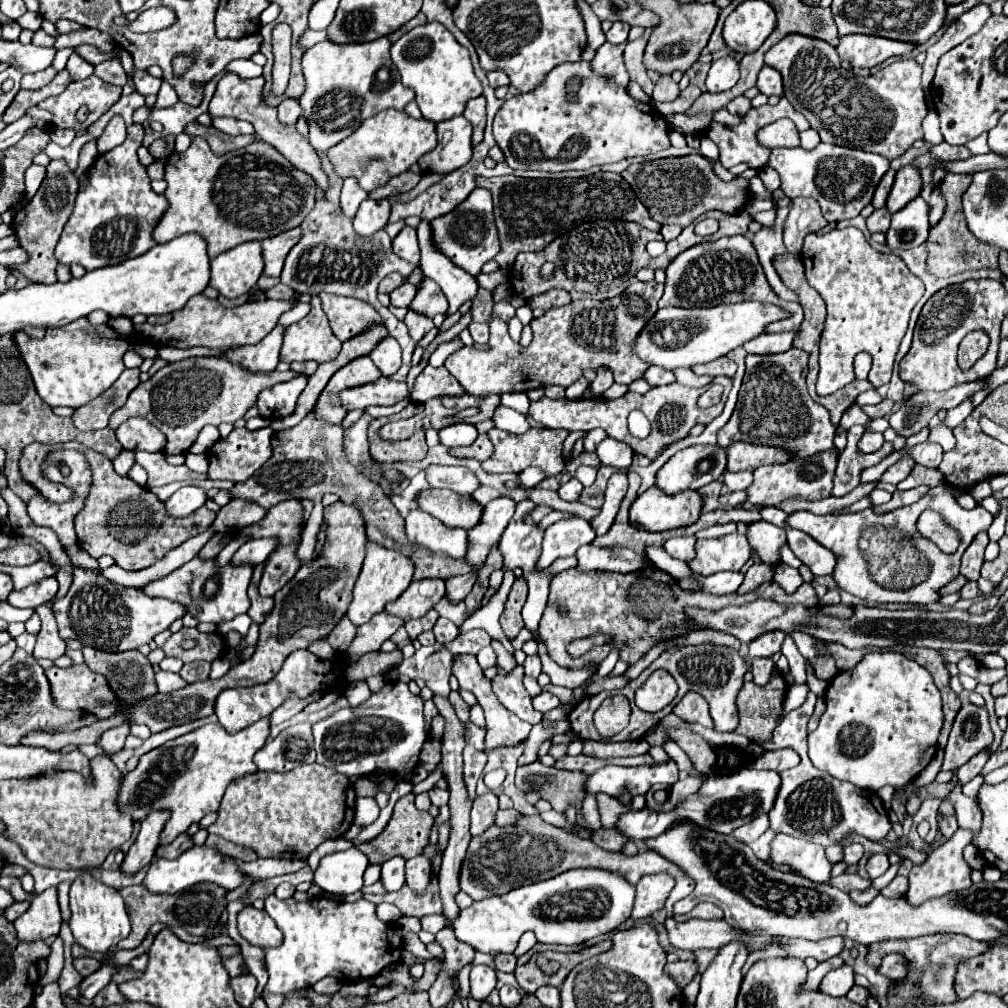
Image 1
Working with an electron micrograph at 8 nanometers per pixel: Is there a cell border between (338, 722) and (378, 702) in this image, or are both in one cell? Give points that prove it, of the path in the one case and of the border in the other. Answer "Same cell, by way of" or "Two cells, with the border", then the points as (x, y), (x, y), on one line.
Same cell, by way of (357, 715)

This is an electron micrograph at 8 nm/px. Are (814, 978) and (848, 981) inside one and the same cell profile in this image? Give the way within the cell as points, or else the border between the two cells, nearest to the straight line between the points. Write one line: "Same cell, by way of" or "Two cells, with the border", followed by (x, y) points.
Two cells, with the border (819, 990), (821, 981), (831, 971), (840, 969), (845, 964)

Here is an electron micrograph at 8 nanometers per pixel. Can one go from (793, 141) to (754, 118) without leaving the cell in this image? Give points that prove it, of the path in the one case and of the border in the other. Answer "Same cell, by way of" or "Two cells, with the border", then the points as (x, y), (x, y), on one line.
Two cells, with the border (772, 150), (758, 144), (758, 130), (779, 119), (789, 118), (800, 132)

